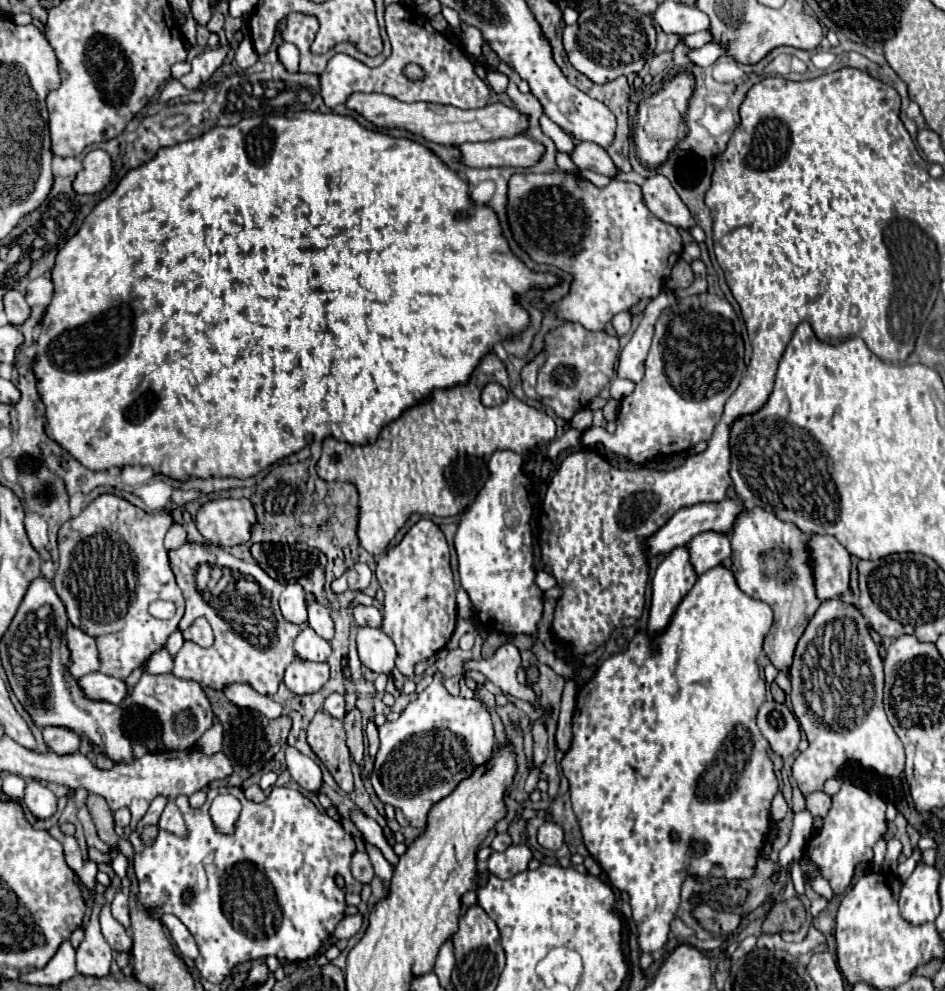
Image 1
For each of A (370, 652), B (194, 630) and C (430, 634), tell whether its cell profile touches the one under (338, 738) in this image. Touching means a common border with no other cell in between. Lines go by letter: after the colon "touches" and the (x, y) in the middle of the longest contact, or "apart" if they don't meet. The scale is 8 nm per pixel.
A: apart
B: apart
C: apart

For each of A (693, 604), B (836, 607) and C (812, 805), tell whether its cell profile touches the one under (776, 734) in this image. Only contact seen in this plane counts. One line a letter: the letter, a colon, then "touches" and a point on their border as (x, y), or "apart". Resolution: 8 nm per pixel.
A: touches (758, 726)
B: touches (798, 721)
C: apart

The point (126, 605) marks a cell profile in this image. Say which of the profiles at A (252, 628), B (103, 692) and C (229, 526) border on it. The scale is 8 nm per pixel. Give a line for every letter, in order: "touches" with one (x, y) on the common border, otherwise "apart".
A: touches (178, 587)
B: touches (111, 675)
C: apart

